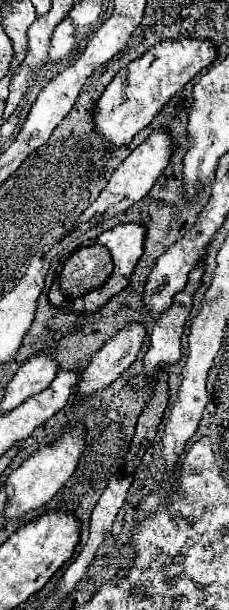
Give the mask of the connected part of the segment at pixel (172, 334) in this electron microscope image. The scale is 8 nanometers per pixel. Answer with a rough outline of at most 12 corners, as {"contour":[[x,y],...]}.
{"contour":[[203,261],[153,325],[143,371],[179,361],[181,335],[201,285]]}

